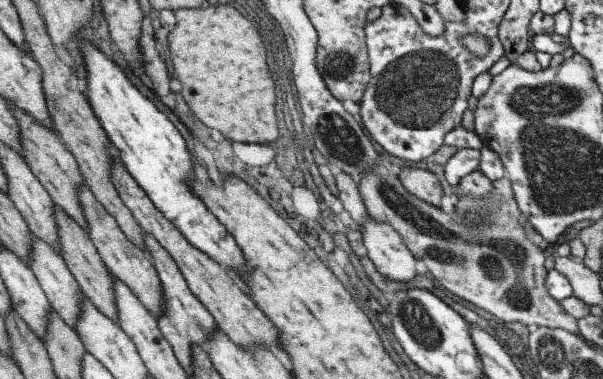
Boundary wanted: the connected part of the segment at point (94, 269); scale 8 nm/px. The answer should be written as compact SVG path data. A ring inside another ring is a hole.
M53 204L57 224L58 241L60 241L61 256L73 277L77 280L81 292L86 295L98 310L117 323L117 306L114 300L114 285L112 274L107 269L99 252L90 241L89 234L62 207Z

